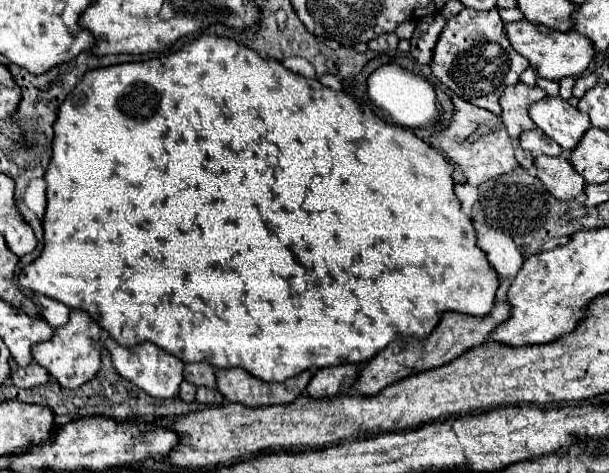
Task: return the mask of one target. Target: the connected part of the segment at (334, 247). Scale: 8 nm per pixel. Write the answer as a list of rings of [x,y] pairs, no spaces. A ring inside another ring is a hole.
[[[201,34],[197,40],[193,40],[181,52],[173,52],[173,54],[153,58],[147,62],[125,62],[125,64],[117,64],[117,66],[89,70],[89,74],[83,76],[83,80],[75,86],[75,90],[71,94],[67,94],[65,102],[59,106],[53,130],[55,130],[53,154],[51,154],[49,168],[43,176],[47,182],[47,208],[45,208],[45,218],[43,218],[45,246],[43,246],[41,256],[19,272],[19,284],[27,290],[55,298],[55,300],[67,304],[69,308],[87,310],[91,316],[97,316],[101,328],[105,328],[109,332],[109,336],[115,338],[121,346],[135,346],[137,342],[147,340],[147,342],[155,342],[159,348],[181,358],[183,362],[209,362],[215,368],[241,366],[249,374],[257,376],[263,382],[283,382],[283,380],[297,376],[309,368],[325,368],[325,366],[335,366],[335,364],[361,364],[365,360],[371,360],[389,342],[399,340],[399,338],[409,338],[409,336],[425,338],[425,334],[429,334],[431,328],[437,326],[437,322],[439,322],[437,312],[441,314],[447,310],[455,310],[455,312],[463,312],[469,316],[485,316],[493,308],[499,278],[497,278],[495,268],[487,262],[483,250],[479,250],[479,246],[477,246],[475,230],[471,226],[471,218],[461,212],[461,202],[453,194],[451,166],[443,158],[443,154],[437,148],[425,144],[421,138],[417,138],[409,128],[385,122],[371,108],[355,102],[349,94],[329,90],[329,88],[321,86],[321,82],[317,82],[317,78],[309,80],[301,74],[295,74],[295,72],[287,70],[279,60],[261,58],[255,50],[239,44],[233,38],[215,36],[215,34]]]

